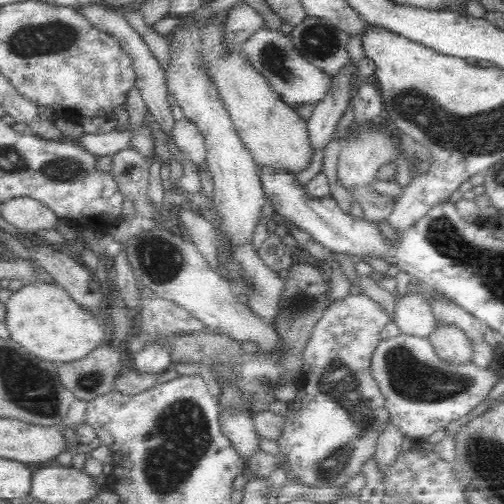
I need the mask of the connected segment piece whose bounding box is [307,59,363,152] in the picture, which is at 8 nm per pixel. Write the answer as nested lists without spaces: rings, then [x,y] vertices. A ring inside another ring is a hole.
[[[351,59],[332,80],[330,92],[314,106],[312,117],[307,121],[307,130],[315,152],[329,144],[336,126],[346,112],[356,79],[363,79],[358,73],[357,62]]]

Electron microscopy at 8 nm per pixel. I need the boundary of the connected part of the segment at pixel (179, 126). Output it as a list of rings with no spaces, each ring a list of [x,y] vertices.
[[[184,118],[178,120],[173,129],[172,138],[176,147],[190,159],[196,167],[204,166],[207,158],[205,139],[198,128],[189,120]]]

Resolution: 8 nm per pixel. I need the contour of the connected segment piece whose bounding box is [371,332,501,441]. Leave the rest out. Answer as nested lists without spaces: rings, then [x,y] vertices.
[[[400,332],[395,337],[381,339],[372,354],[371,372],[385,398],[390,422],[413,441],[423,441],[438,430],[444,430],[464,421],[466,414],[483,402],[501,377],[494,370],[494,365],[482,368],[471,360],[457,365],[440,359],[428,338]]]

